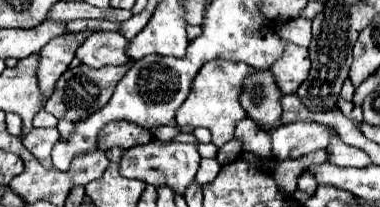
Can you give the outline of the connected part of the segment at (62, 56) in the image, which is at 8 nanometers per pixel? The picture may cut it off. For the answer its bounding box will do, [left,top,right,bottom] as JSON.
[37,31,93,103]

